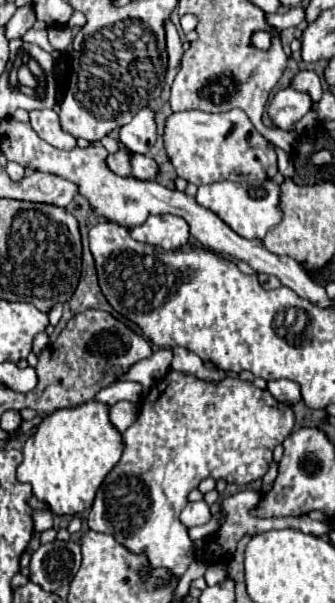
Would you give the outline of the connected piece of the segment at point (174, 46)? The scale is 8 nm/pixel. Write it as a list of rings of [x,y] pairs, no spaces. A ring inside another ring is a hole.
[[[166,20],[164,22],[164,30],[166,30],[166,48],[168,48],[168,66],[170,68],[176,68],[180,64],[180,58],[182,58],[182,42],[180,42],[180,36],[178,36],[178,30],[176,26]]]

